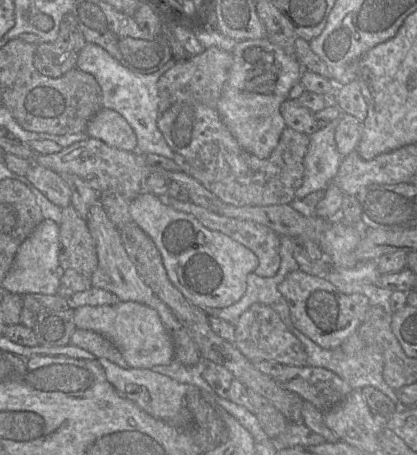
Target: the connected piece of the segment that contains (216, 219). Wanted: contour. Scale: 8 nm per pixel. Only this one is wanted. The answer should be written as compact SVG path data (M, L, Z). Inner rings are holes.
M165 198L165 200L173 209L194 216L206 228L225 234L254 252L259 260L259 264L254 271L256 275L260 277L273 277L276 275L281 263L280 235L273 229L254 221L221 216L191 201L179 201L175 198Z

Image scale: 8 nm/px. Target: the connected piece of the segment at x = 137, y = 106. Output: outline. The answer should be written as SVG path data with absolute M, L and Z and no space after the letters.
M87 43L80 51L76 67L93 75L102 90L102 108L114 110L121 114L133 128L137 137L137 151L141 154L157 154L174 159L173 152L157 126L159 93L157 82L159 78L180 61L170 59L158 71L152 74L133 72L119 63L101 46Z

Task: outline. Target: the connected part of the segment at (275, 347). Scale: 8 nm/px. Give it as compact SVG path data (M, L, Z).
M254 303L244 311L235 325L234 346L251 362L268 360L283 366L307 365L307 353L302 342L288 329L271 307Z

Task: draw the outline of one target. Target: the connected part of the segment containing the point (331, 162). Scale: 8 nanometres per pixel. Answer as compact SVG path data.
M340 115L310 135L304 157L303 184L296 191L296 199L302 199L315 191L324 191L336 177L344 158L339 154L335 143L335 131L339 121Z

